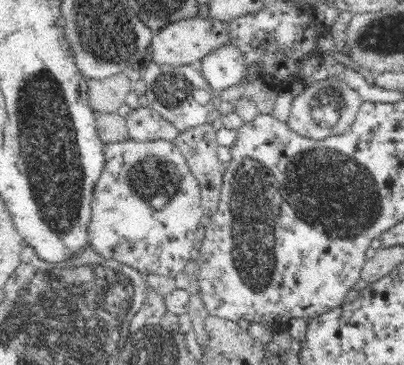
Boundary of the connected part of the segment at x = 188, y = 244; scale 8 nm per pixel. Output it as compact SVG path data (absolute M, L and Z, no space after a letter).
M126 137L116 143L107 143L104 148L106 163L96 184L93 194L93 210L89 224L90 247L96 254L107 260L115 260L128 265L146 275L154 274L175 278L187 270L191 259L191 250L198 247L203 218L199 183L191 170L187 168L182 154L175 144L157 140L157 142L137 142Z

